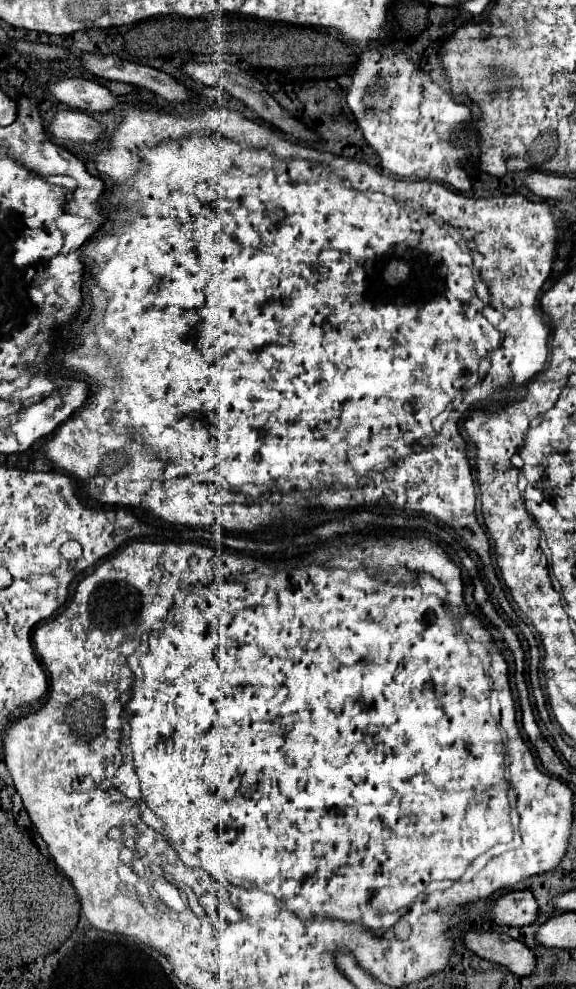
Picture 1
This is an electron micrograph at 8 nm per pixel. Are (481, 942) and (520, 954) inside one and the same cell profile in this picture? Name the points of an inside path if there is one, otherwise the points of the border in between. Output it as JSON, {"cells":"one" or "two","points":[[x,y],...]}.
{"cells":"one","points":[[498,949]]}

